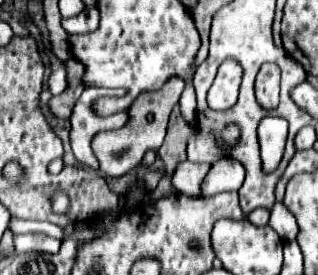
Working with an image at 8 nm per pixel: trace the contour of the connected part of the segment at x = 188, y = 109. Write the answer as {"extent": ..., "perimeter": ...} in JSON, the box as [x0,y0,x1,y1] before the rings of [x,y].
{"extent":[179,84,197,122],"perimeter":[[[191,84],[185,86],[181,100],[179,100],[179,106],[181,106],[181,114],[185,116],[185,120],[193,122],[197,116],[197,100],[195,100],[195,90]]]}

